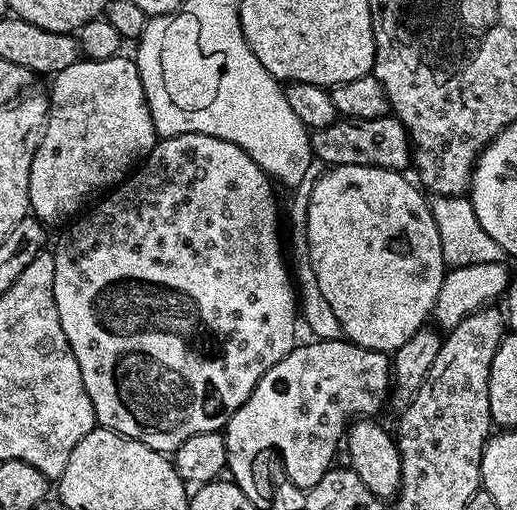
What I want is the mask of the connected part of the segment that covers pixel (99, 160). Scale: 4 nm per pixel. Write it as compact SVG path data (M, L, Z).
M125 56L98 61L79 59L67 67L67 71L59 71L52 78L53 90L47 93L49 118L43 139L35 151L29 176L29 207L32 216L46 226L52 227L60 221L68 222L76 218L86 208L85 200L92 193L100 194L124 181L134 166L148 157L159 140L151 111L147 107L136 60L132 56Z

